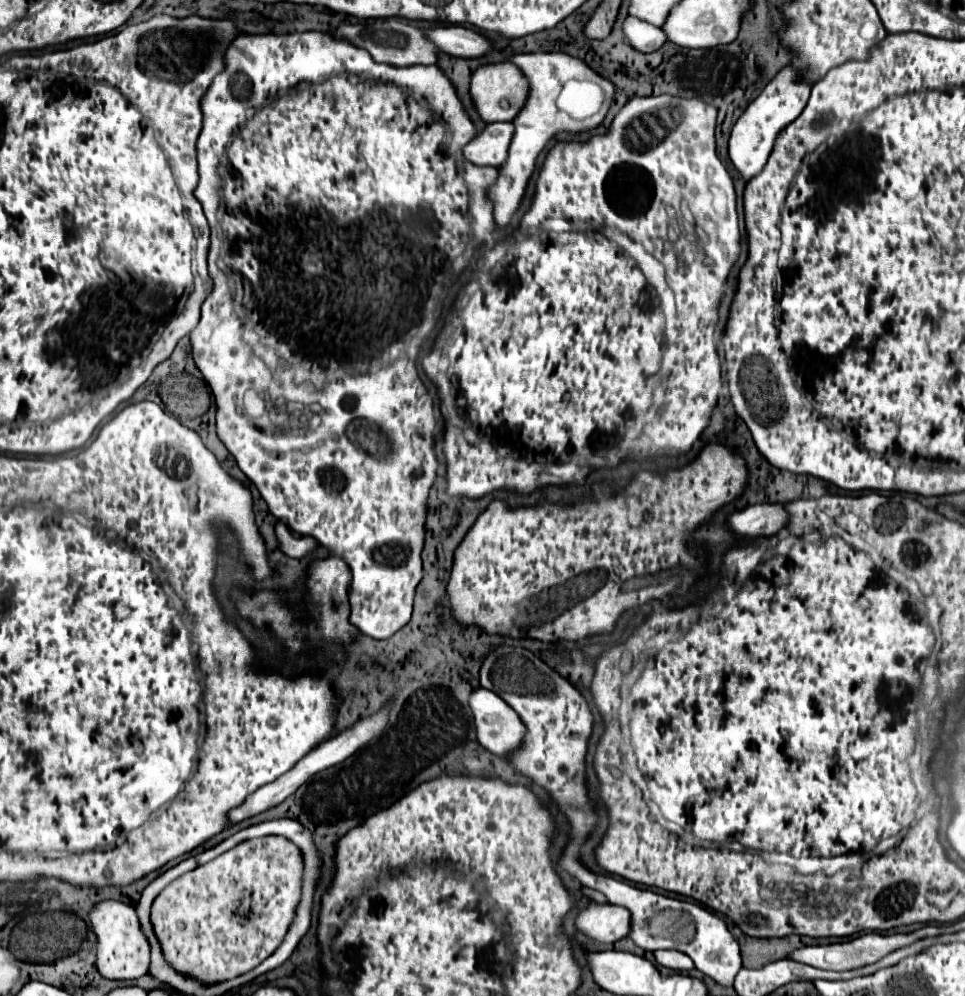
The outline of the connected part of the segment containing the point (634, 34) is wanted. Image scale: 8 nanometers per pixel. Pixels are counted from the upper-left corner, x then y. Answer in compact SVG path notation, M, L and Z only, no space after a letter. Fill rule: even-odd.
M628 16L624 20L622 32L624 32L628 44L640 52L654 52L666 42L666 36L662 34L660 28L648 24L648 22L642 22L634 16Z

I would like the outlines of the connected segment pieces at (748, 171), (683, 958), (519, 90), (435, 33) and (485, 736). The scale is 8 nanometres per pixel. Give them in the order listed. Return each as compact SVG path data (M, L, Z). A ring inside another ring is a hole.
M784 66L776 74L776 78L770 84L766 84L760 96L744 110L744 114L738 118L738 122L732 128L730 142L728 142L730 160L746 180L756 176L764 168L780 130L784 130L790 122L794 122L808 102L810 86L798 86L798 82L794 82L792 76L794 76L794 70Z
M670 952L668 954L668 968L670 970L692 970L694 968L694 962L686 956L686 954L682 954L682 952Z
M492 62L492 64L482 64L470 80L470 96L474 102L476 112L484 122L510 122L514 114L518 114L518 108L522 108L522 102L526 100L526 78L518 74L516 66L510 66L510 62ZM508 100L510 108L502 108L500 102Z
M438 26L422 32L440 52L450 56L478 58L490 50L490 42L484 36L462 26Z
M476 688L468 696L468 704L476 724L476 738L488 752L508 754L522 740L526 728L500 696L486 688Z

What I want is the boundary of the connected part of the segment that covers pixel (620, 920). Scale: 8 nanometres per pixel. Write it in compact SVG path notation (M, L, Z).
M590 902L586 908L582 908L576 914L574 924L590 940L612 944L628 936L630 912L626 912L622 906Z

